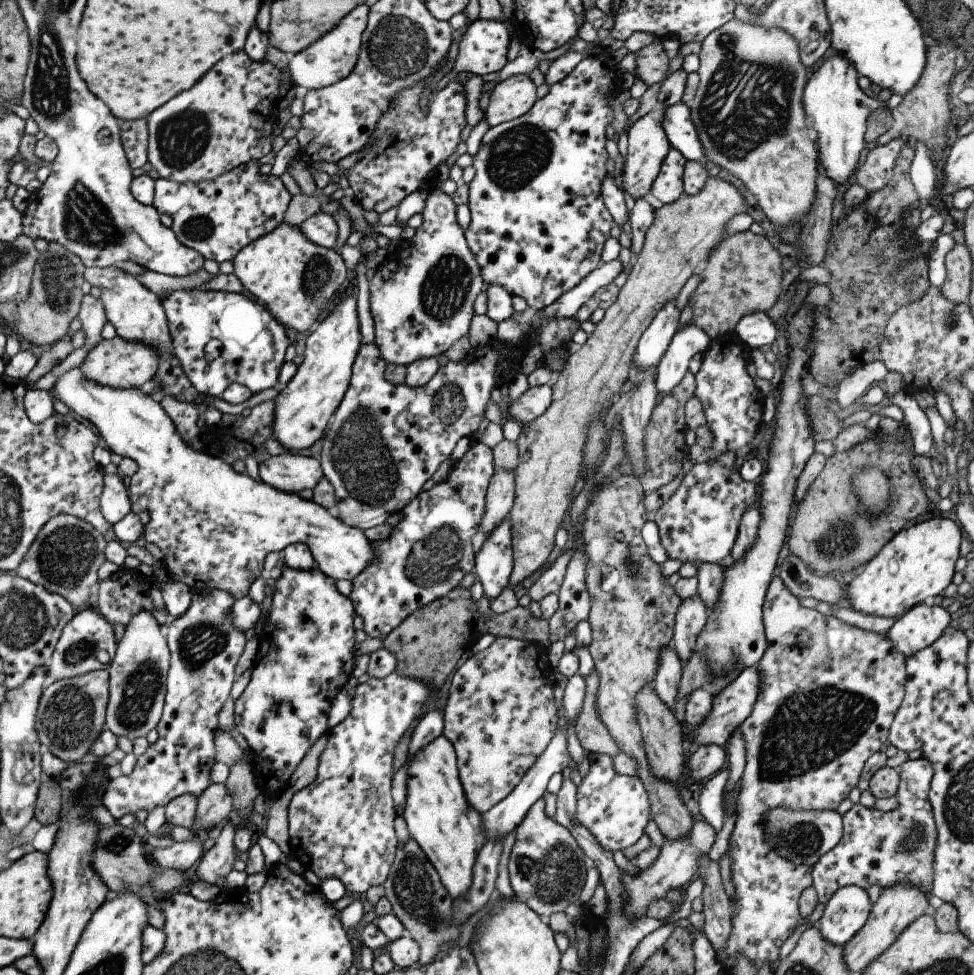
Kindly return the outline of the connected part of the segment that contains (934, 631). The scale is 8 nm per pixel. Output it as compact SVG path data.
M923 602L907 609L885 634L891 646L907 658L933 644L951 624L951 619L942 607Z

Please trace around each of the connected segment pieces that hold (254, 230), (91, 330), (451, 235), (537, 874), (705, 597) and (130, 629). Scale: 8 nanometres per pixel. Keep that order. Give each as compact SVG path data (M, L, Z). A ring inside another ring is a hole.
M255 161L241 164L230 172L209 181L178 183L157 181L151 207L158 214L171 217L170 230L175 239L185 247L195 250L203 260L233 261L237 252L275 231L282 223L290 195L279 177L261 175Z
M84 295L80 301L80 308L75 316L81 324L83 331L83 345L93 349L100 342L100 333L107 323L104 316L104 309L99 298Z
M439 190L429 192L424 201L421 226L415 229L411 240L401 241L395 250L387 252L377 264L375 275L369 280L369 311L375 329L372 344L385 365L406 368L415 360L448 353L451 344L463 339L468 333L474 316L472 305L484 290L484 283L479 266L467 247L464 231L457 225L455 208L450 196Z
M540 797L525 814L521 823L515 828L515 844L507 858L507 873L513 891L513 898L522 902L540 916L551 916L564 912L569 904L576 903L585 883L586 855L581 851L573 836L563 826L547 818L544 812L544 800Z
M694 563L697 567L696 598L700 599L706 612L719 602L719 588L723 584L723 572L718 564Z
M141 610L131 616L131 620L124 626L123 636L116 643L116 650L107 669L108 674L108 701L104 716L105 728L116 737L125 736L129 740L145 737L159 722L164 704L165 677L169 668L169 650L167 648L164 629L157 624L151 612Z

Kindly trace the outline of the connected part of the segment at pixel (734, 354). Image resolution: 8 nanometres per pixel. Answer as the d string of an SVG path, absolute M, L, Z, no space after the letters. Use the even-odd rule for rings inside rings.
M727 332L723 335L717 336L717 338L711 338L708 343L708 348L705 352L702 352L702 362L699 370L694 376L694 396L699 400L701 404L704 420L707 427L713 435L713 443L709 448L704 450L703 458L708 462L713 462L719 458L719 454L731 450L735 452L735 464L733 468L739 470L742 462L747 460L747 452L751 448L751 442L753 442L753 436L761 424L761 414L763 414L763 394L755 386L753 379L747 375L745 367L750 363L750 350L751 347L747 344L743 344L743 341L737 338L734 332Z

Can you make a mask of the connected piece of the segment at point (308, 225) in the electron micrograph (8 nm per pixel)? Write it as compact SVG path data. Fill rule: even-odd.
M328 212L316 213L299 224L301 235L316 246L330 249L337 238L337 226Z

